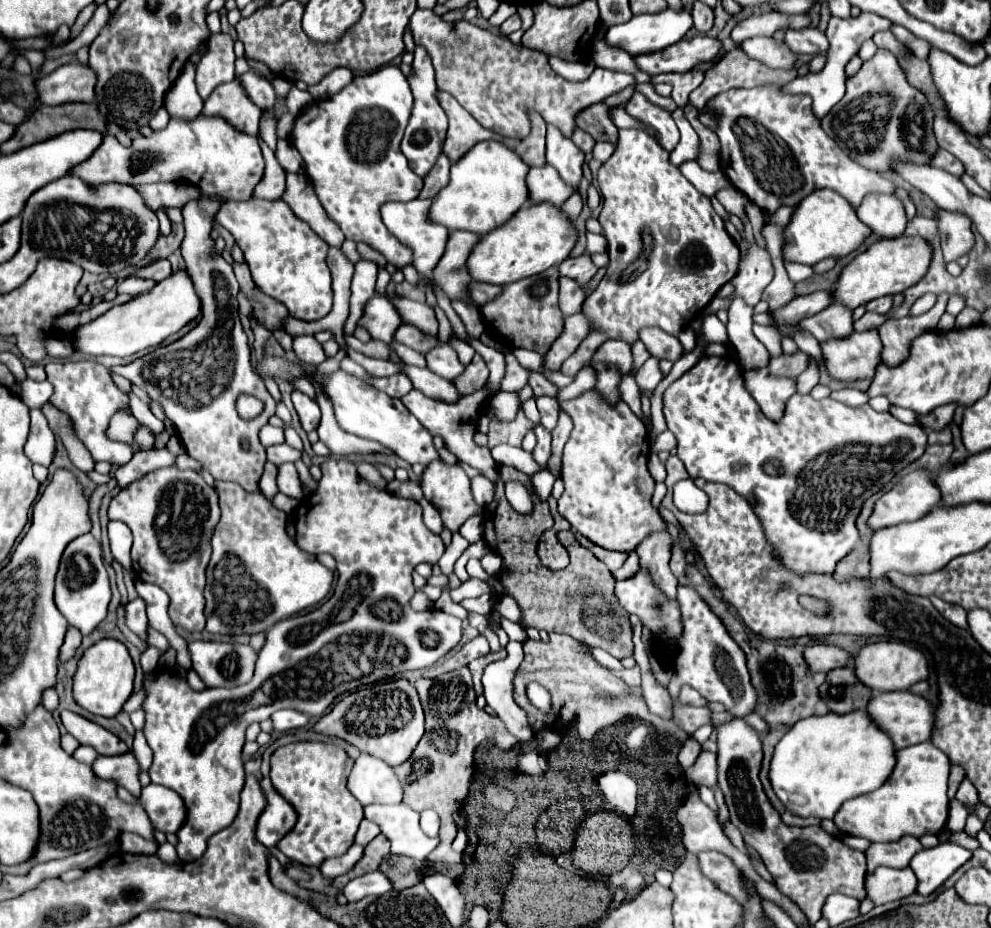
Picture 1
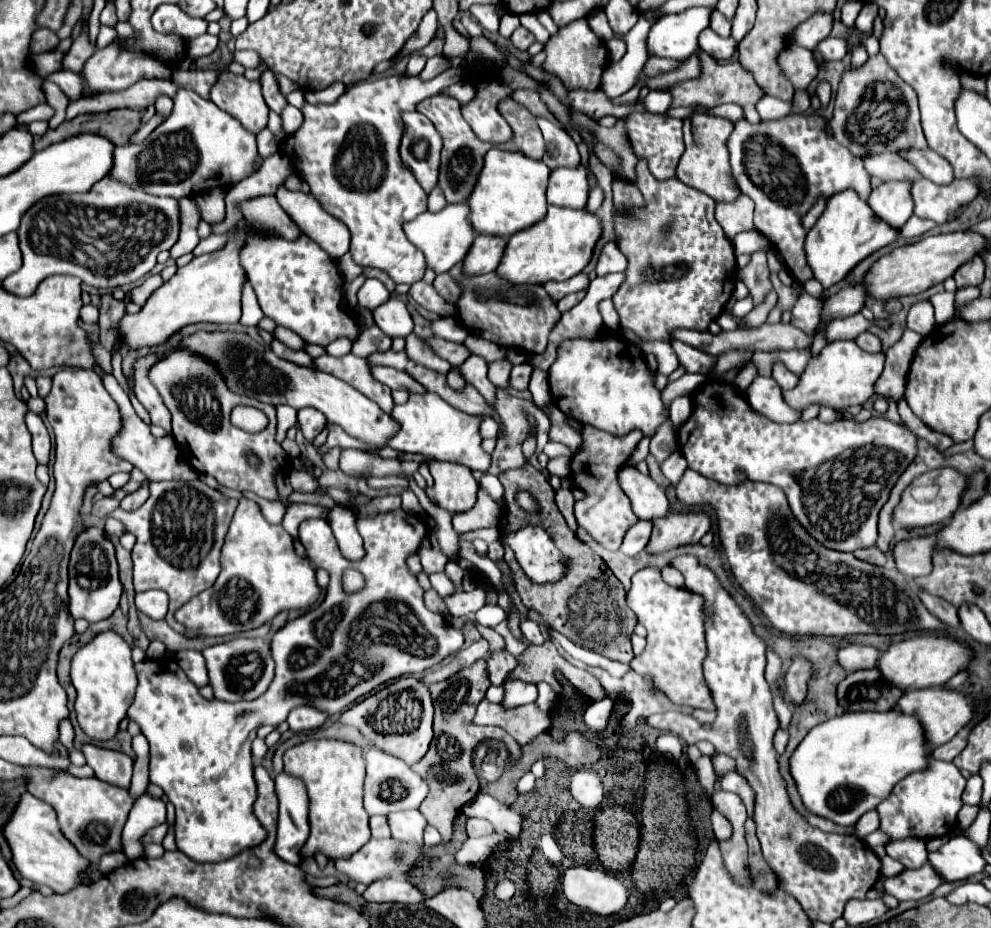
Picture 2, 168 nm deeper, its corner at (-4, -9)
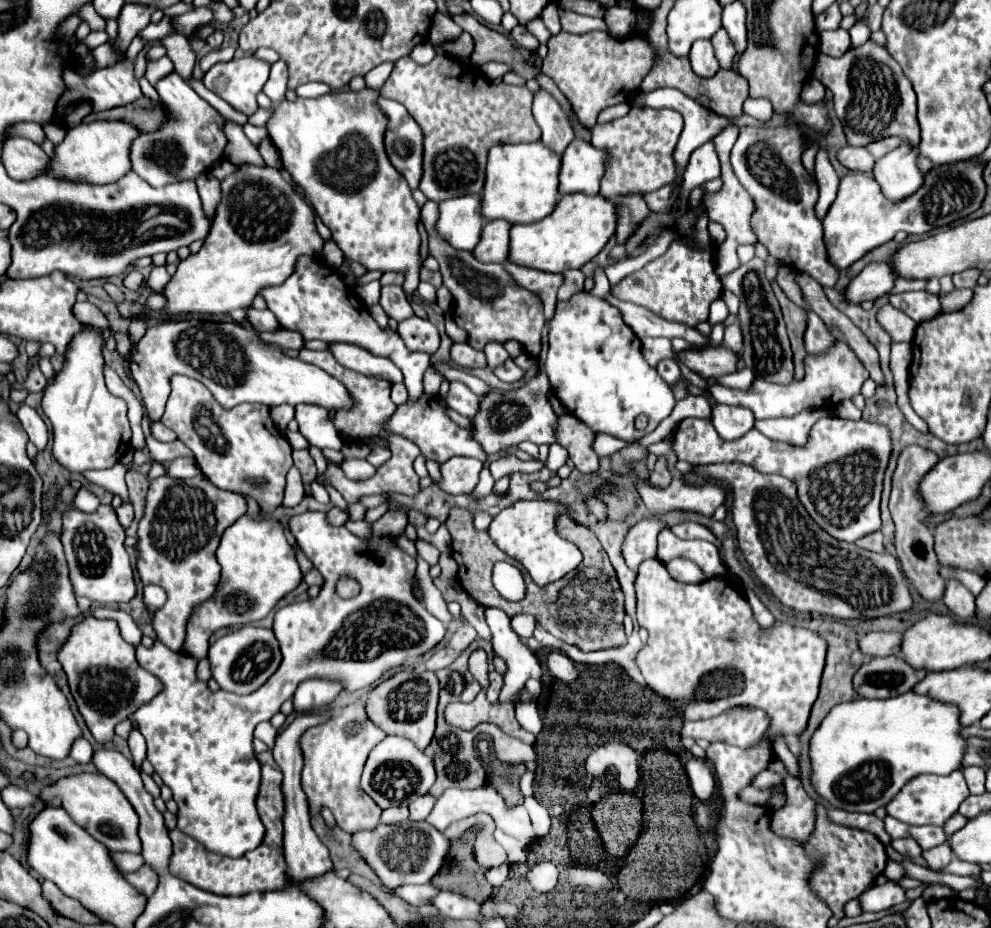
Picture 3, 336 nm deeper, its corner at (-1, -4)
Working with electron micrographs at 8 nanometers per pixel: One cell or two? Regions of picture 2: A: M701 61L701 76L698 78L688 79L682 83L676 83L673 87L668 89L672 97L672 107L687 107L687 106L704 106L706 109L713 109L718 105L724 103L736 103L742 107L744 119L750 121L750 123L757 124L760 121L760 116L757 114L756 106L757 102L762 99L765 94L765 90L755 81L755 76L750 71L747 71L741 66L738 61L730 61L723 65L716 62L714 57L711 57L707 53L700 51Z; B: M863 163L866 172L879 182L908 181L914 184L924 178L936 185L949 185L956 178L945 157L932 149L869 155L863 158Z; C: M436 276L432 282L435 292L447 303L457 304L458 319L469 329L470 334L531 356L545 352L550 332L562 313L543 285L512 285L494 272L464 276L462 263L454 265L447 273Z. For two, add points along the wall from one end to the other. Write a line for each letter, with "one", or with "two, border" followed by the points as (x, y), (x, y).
A: one
B: two, border (897, 153), (903, 156), (922, 177)
C: two, border (448, 271), (448, 274), (461, 289), (457, 303)

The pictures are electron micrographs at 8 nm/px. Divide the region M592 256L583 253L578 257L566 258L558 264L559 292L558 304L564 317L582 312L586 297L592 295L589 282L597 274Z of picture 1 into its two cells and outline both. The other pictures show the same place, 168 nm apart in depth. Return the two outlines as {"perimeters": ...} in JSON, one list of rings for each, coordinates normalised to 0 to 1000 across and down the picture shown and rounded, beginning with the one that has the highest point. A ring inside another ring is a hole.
{"perimeters":[[[[588,273],[583,277],[571,278],[570,281],[563,284],[563,296],[565,300],[576,301],[583,309],[590,314],[591,320],[597,318],[594,313],[594,304],[598,302],[598,297],[602,295],[602,287],[600,287],[597,276]]],[[[565,300],[563,328],[569,342],[587,336],[590,322],[590,314],[587,314],[587,310],[583,309],[582,305],[579,305],[576,301]]]]}

